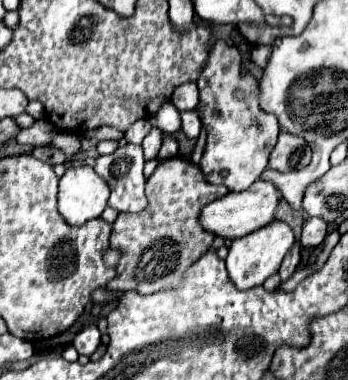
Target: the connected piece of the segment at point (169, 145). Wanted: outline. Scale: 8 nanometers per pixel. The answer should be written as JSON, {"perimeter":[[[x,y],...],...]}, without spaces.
{"perimeter":[[[165,136],[165,138],[163,138],[163,146],[161,146],[161,150],[159,150],[157,160],[165,160],[165,158],[169,158],[169,156],[177,156],[177,150],[179,150],[179,144],[177,144],[173,138]]]}

